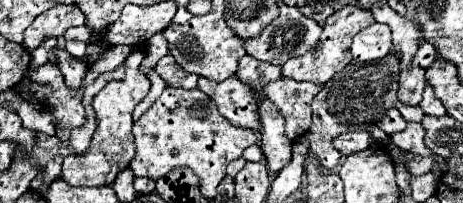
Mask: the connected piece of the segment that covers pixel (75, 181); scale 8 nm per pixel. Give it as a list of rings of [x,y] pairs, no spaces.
[[[144,47],[130,53],[126,59],[126,79],[110,81],[94,99],[94,111],[98,115],[98,129],[92,137],[92,143],[82,155],[68,155],[62,163],[62,179],[70,185],[86,185],[86,187],[102,187],[112,185],[116,175],[126,169],[134,157],[134,135],[132,135],[132,111],[150,91],[150,81],[140,73],[140,63],[146,57]]]

